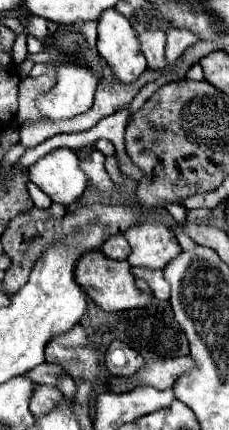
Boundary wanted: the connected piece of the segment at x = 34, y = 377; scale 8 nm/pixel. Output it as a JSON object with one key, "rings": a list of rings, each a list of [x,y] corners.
{"rings":[[[43,362],[43,364],[35,366],[33,370],[29,370],[29,372],[25,374],[25,378],[29,378],[29,380],[35,382],[35,384],[51,384],[51,386],[53,386],[53,384],[55,384],[55,378],[57,378],[59,374],[63,374],[63,368],[61,368],[61,366]]]}

